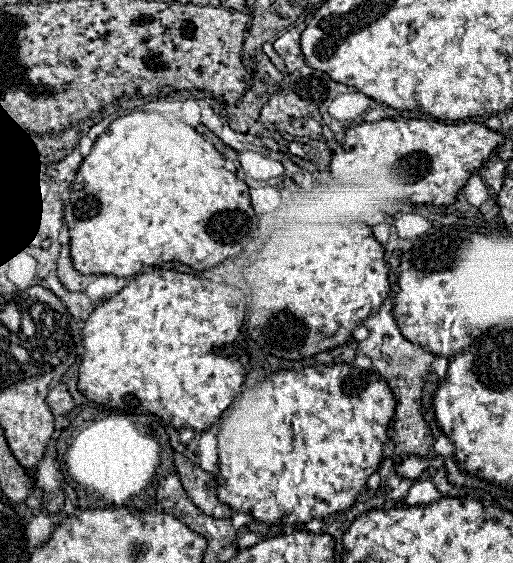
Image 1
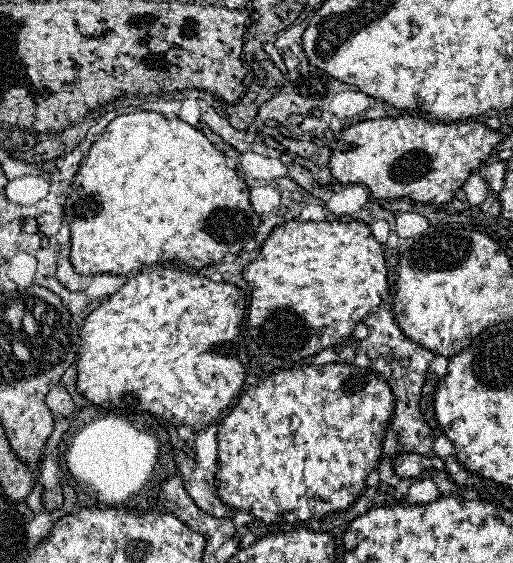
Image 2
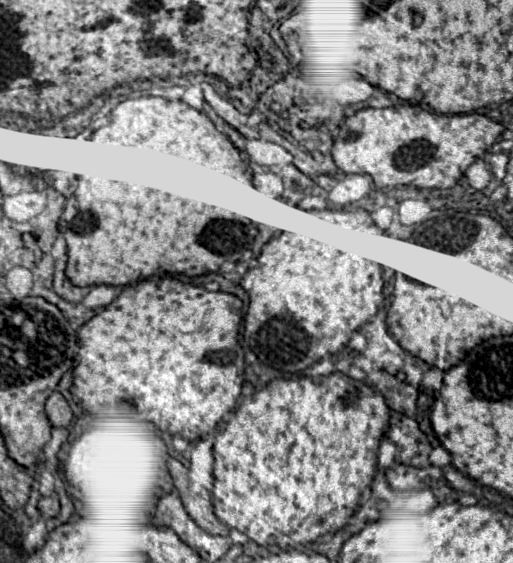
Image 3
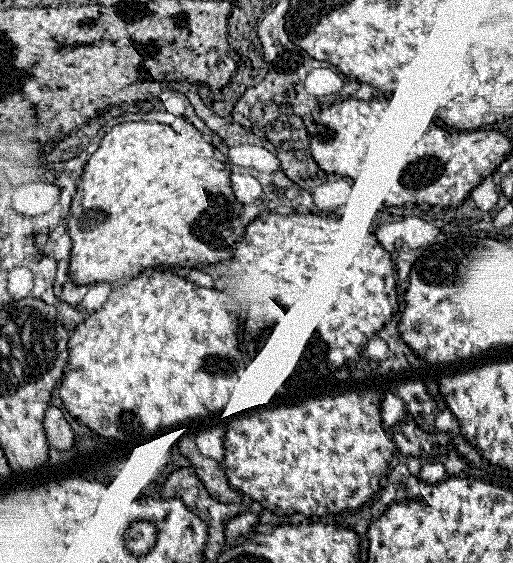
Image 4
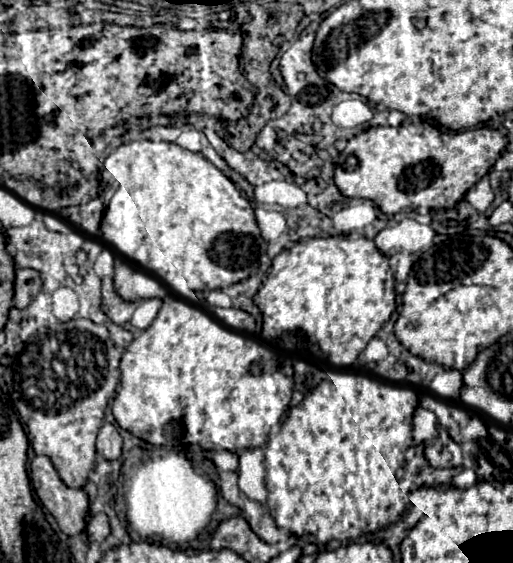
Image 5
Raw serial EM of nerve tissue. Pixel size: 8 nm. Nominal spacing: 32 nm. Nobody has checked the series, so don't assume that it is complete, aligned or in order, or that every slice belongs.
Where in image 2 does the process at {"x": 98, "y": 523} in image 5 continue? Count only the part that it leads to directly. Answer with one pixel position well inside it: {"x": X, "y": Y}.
{"x": 53, "y": 500}

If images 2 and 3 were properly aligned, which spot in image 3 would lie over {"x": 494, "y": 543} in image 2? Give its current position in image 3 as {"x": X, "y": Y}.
{"x": 492, "y": 549}

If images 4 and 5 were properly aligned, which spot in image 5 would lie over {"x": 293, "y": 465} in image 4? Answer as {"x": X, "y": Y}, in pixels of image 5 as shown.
{"x": 331, "y": 495}

